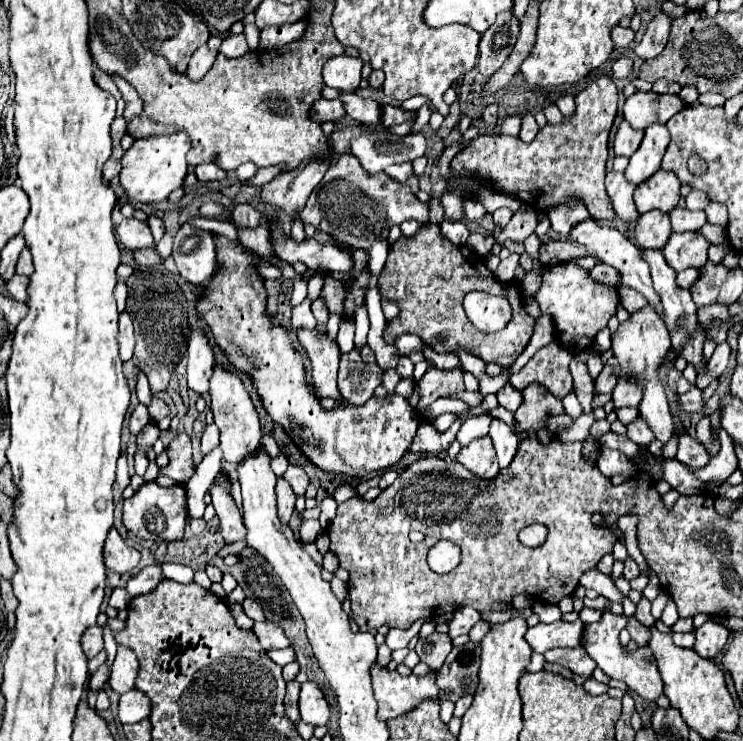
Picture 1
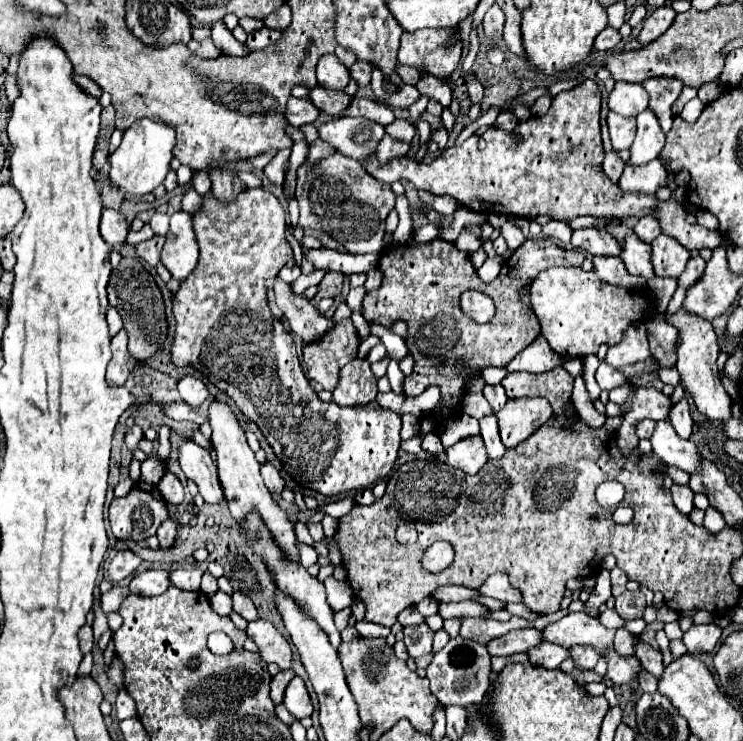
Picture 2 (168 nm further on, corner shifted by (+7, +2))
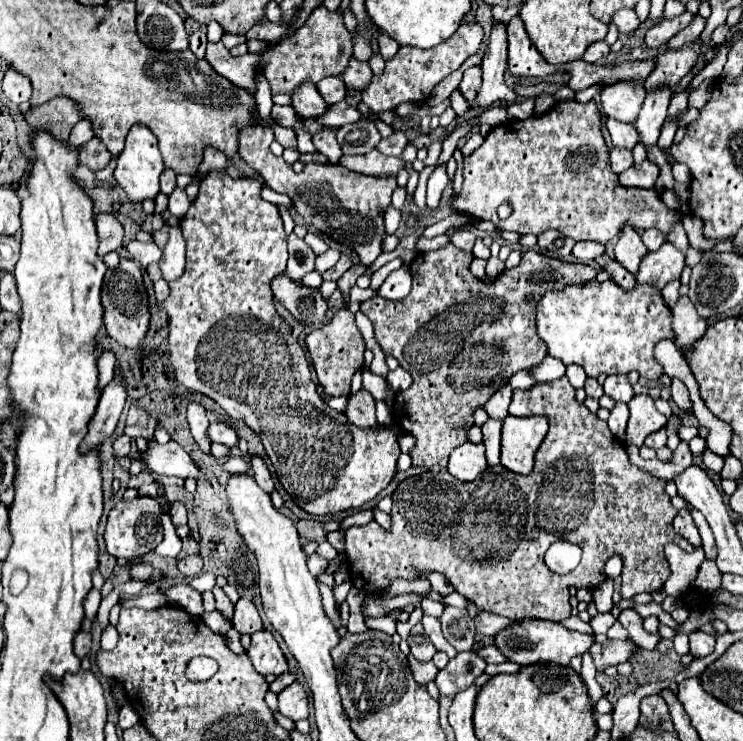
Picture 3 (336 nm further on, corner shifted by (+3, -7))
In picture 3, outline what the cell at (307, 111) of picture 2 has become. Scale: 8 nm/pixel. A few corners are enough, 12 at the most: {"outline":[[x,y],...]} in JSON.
{"outline":[[273,106],[275,124],[293,128],[297,114],[291,106]]}

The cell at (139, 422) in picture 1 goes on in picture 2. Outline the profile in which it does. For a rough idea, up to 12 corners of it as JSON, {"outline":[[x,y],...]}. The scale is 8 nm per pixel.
{"outline":[[131,425],[125,433],[125,443],[131,453],[143,439],[141,427]]}

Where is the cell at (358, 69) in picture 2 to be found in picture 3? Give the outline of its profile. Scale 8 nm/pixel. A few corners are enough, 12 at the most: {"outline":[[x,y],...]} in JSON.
{"outline":[[351,56],[341,80],[349,90],[365,90],[369,62]]}

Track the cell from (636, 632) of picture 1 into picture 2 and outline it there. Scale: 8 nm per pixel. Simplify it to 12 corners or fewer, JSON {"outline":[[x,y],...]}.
{"outline":[[635,635],[635,655],[643,667],[661,677],[663,657]]}

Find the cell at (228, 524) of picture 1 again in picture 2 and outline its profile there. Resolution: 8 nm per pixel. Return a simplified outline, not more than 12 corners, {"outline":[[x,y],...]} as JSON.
{"outline":[[195,441],[179,449],[179,465],[209,505],[225,501],[209,451]]}

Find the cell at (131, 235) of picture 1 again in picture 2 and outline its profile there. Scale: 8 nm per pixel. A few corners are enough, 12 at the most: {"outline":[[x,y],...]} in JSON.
{"outline":[[103,209],[101,235],[109,245],[125,243],[129,223],[121,211]]}

